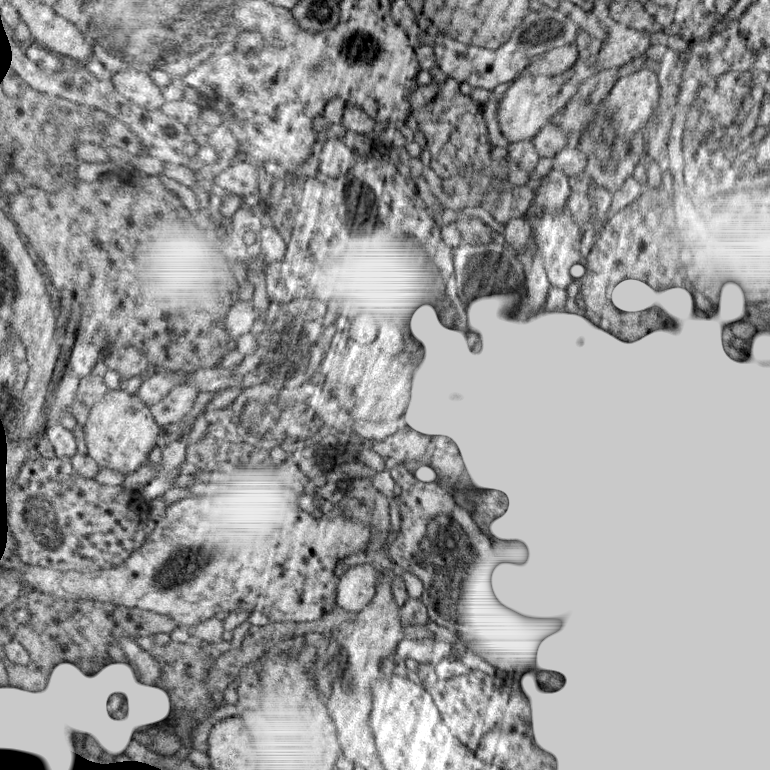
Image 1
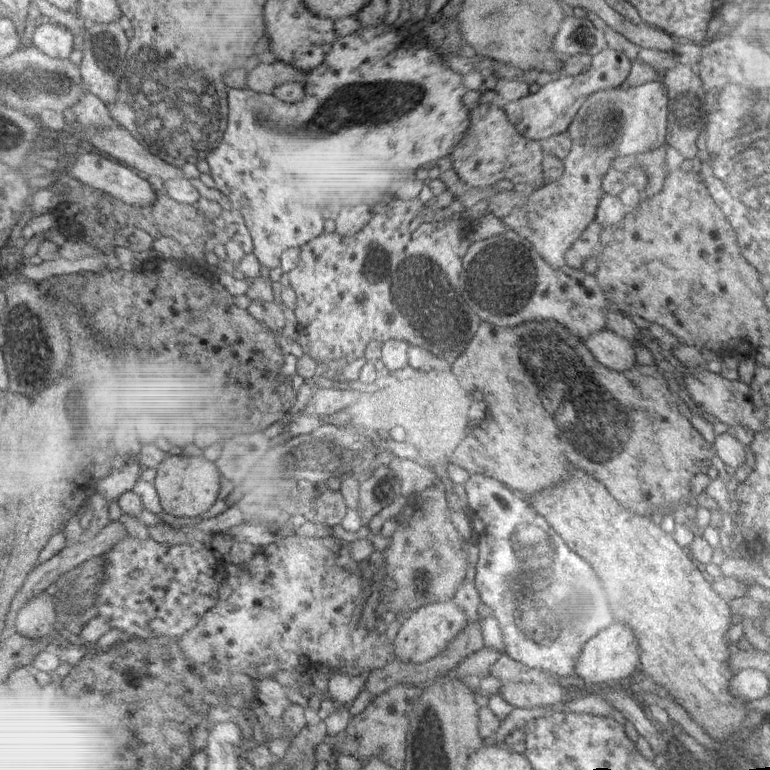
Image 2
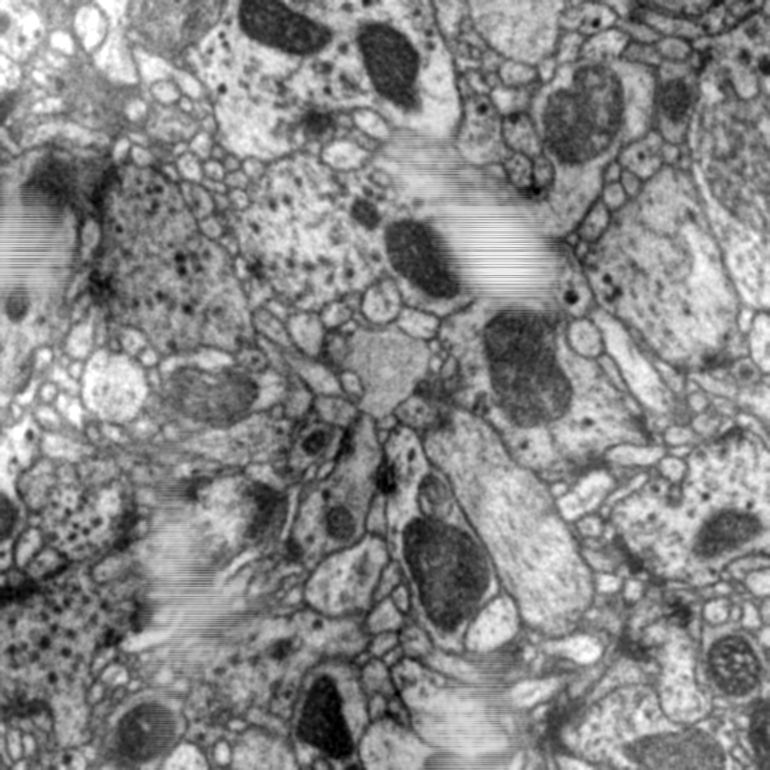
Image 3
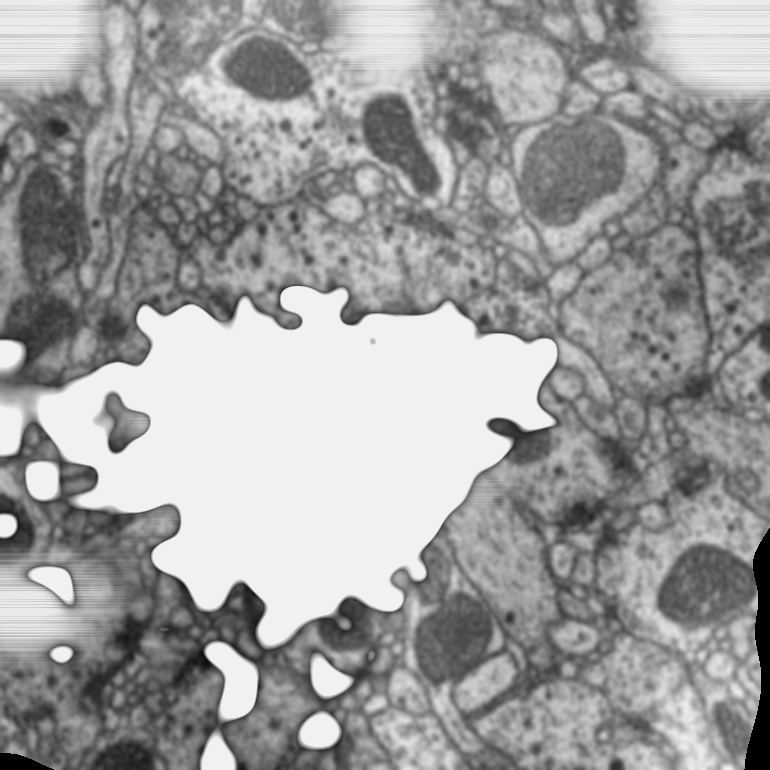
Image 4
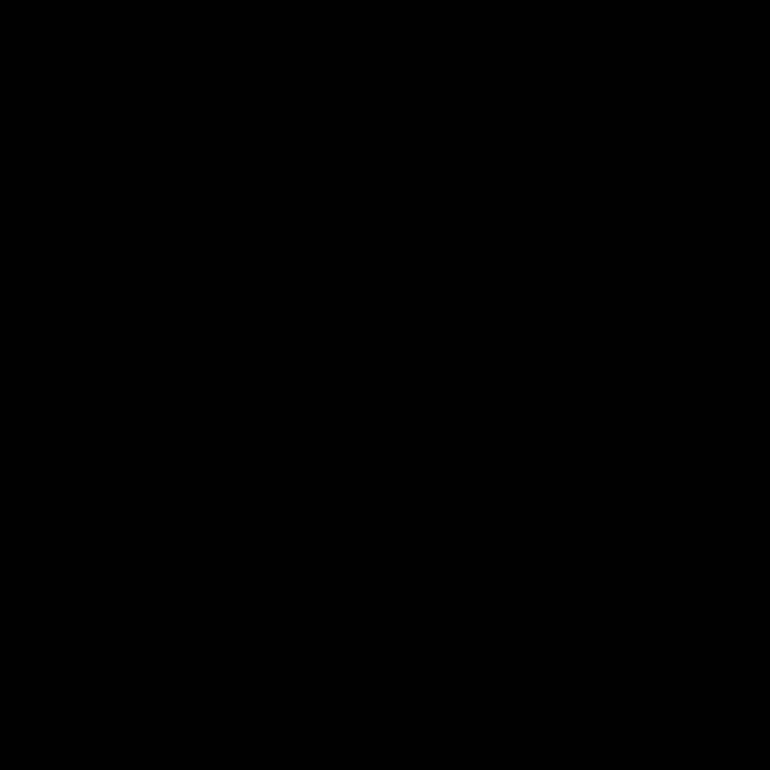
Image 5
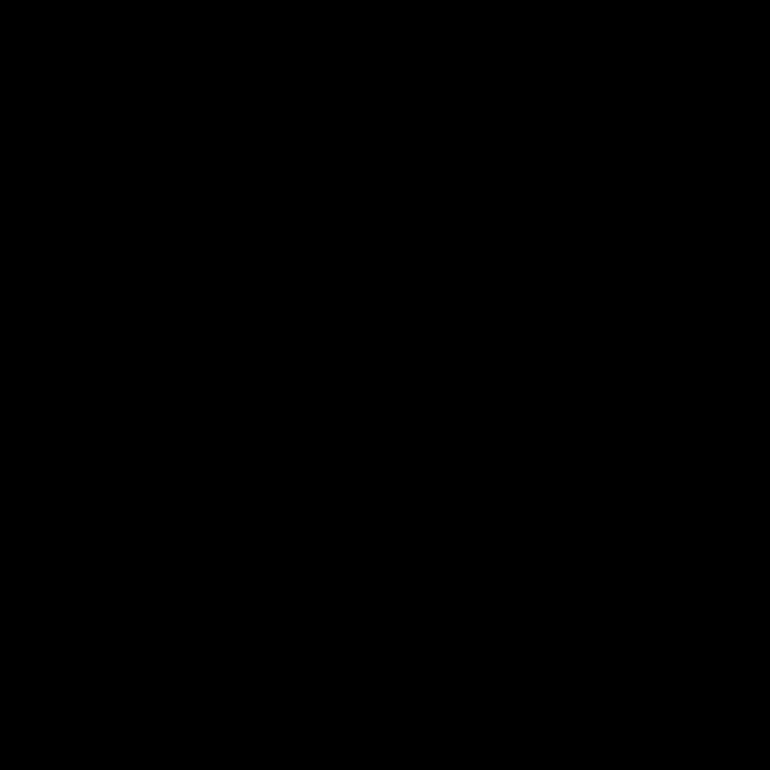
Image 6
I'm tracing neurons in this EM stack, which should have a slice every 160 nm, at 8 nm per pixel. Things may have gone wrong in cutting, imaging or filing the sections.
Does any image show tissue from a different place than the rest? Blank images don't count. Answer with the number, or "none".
none

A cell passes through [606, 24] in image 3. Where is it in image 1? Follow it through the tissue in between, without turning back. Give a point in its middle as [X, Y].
[540, 33]

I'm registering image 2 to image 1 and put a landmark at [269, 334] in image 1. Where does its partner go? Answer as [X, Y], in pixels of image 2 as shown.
[311, 384]

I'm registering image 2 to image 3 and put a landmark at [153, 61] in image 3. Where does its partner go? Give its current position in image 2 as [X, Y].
[169, 164]

